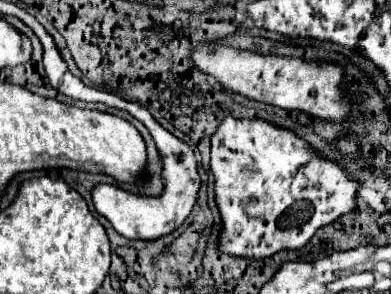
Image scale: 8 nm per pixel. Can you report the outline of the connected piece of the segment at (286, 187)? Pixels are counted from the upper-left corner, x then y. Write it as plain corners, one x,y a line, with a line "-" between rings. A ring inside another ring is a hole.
226,116
212,136
210,170
216,178
216,204
222,214
224,232
220,234
220,250
232,256
264,260
284,248
302,248
318,228
332,224
342,214
356,210
360,180
348,176
342,164
320,156
306,140
288,128
274,126
262,118

